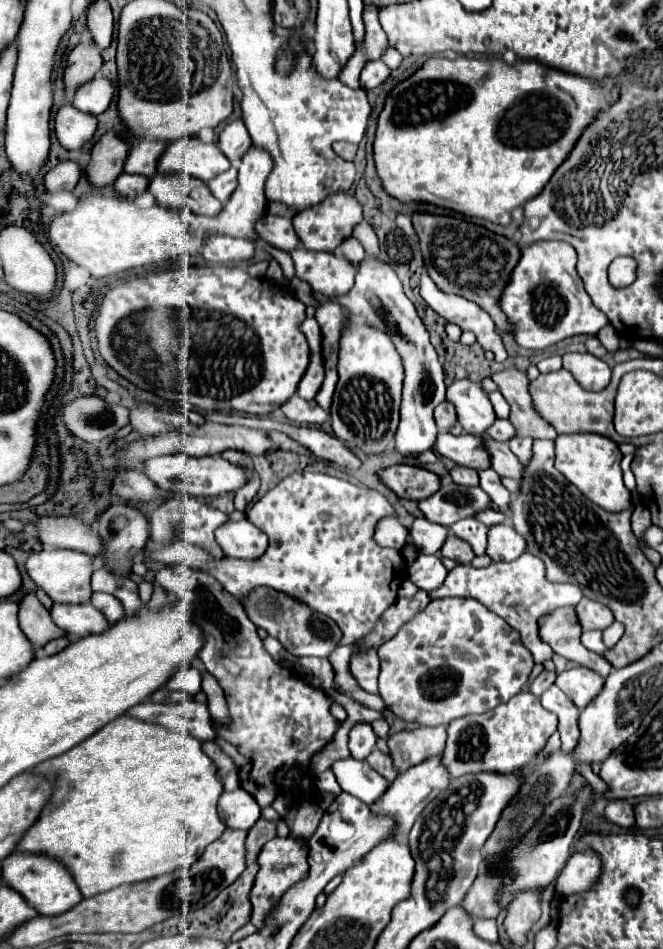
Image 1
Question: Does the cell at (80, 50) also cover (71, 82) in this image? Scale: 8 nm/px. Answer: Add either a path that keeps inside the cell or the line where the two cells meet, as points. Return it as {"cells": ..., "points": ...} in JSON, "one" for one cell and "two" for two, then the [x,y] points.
{"cells":"one","points":[[77,72]]}

